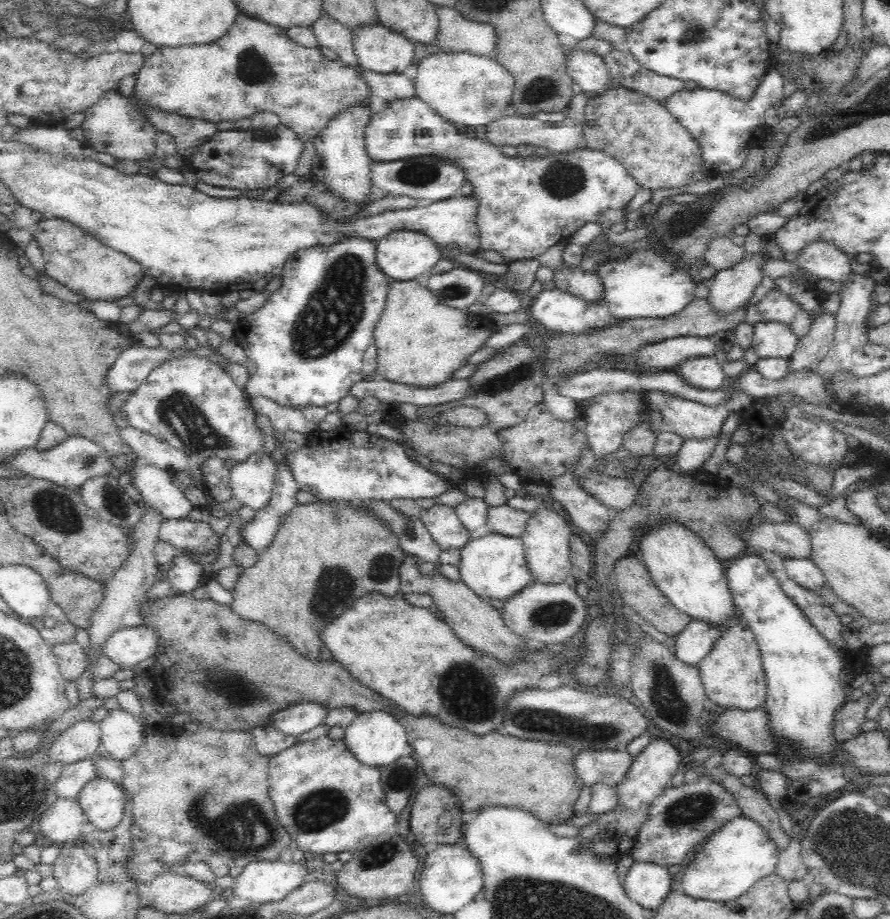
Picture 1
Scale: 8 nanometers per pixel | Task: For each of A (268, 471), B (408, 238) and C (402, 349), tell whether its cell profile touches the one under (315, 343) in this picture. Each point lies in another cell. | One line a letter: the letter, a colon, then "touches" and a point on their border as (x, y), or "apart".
A: apart
B: touches (377, 262)
C: touches (381, 311)

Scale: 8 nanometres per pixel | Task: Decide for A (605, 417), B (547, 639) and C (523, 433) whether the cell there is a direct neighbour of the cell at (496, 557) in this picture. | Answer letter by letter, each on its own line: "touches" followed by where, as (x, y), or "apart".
A: apart
B: touches (517, 591)
C: apart

